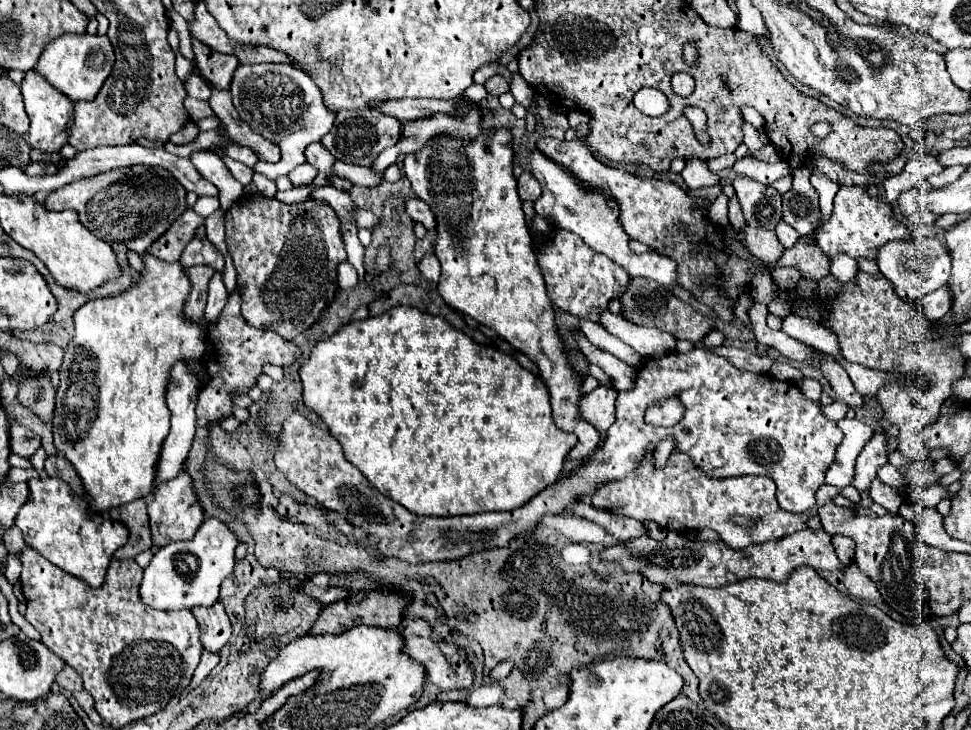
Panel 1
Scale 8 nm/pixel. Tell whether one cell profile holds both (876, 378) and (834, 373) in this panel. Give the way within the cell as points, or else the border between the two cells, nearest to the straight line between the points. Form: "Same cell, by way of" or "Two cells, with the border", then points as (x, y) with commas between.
Two cells, with the border (823, 357), (830, 357), (838, 362), (852, 379), (856, 390), (865, 397)

